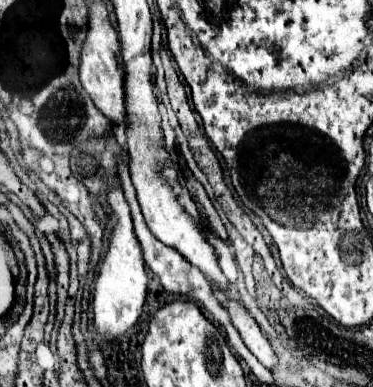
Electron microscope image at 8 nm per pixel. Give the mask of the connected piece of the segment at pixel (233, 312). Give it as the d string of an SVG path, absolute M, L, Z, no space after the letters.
M222 300L222 304L228 308L234 326L238 328L242 340L246 342L246 346L250 348L250 352L270 370L274 370L278 366L278 358L274 354L274 350L270 348L268 340L264 338L264 334L260 332L256 320L248 314L248 310L240 304L240 302L232 302L232 300Z

